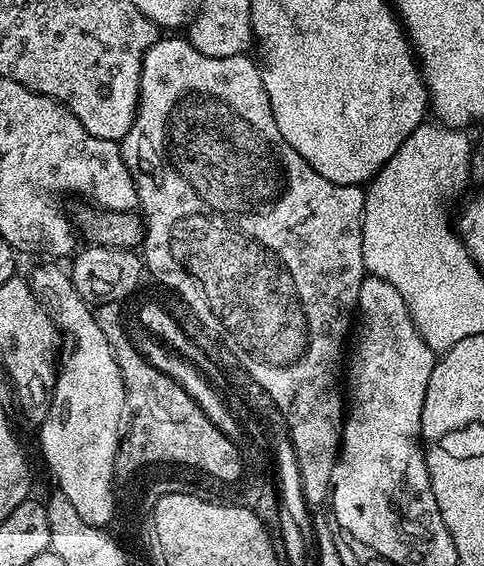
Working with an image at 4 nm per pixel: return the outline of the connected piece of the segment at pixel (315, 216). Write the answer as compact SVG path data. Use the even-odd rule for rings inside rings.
M161 37L153 46L145 53L143 58L143 68L141 69L141 81L139 82L139 110L135 113L135 120L129 129L129 133L121 140L121 150L123 160L129 169L129 173L133 177L135 187L137 188L137 197L139 198L138 210L141 212L142 218L145 220L143 229L143 241L141 244L141 258L145 264L146 270L151 271L151 275L159 283L164 283L170 290L169 292L180 295L193 306L195 299L199 299L197 303L227 303L229 309L233 309L233 313L227 313L231 317L245 317L249 307L255 307L255 329L259 329L259 351L265 355L273 355L273 357L259 357L259 371L254 371L250 378L255 383L263 386L262 394L266 398L276 402L278 409L285 417L288 429L295 435L291 438L292 449L296 455L296 469L300 473L301 489L303 490L304 500L311 509L319 509L319 507L328 502L331 498L331 478L333 477L333 469L335 464L339 462L339 444L343 441L343 420L345 418L345 395L341 390L341 364L345 359L345 347L343 351L343 338L350 336L353 331L353 320L357 315L359 306L359 294L361 293L361 285L365 278L365 268L363 265L363 200L365 191L362 186L356 185L337 185L333 181L329 181L325 177L321 177L321 173L317 173L317 169L313 169L309 165L309 161L305 161L305 157L301 157L301 153L297 153L297 149L293 149L293 145L289 145L289 141L285 141L285 137L281 137L281 129L277 129L277 125L273 121L273 109L269 105L269 97L263 88L263 73L259 70L259 64L254 58L248 57L246 54L234 55L233 57L209 57L205 53L201 53L186 38L183 39L167 39Z

